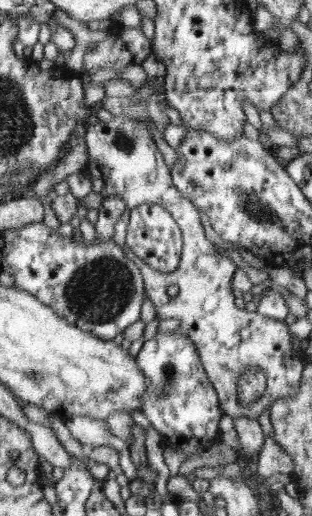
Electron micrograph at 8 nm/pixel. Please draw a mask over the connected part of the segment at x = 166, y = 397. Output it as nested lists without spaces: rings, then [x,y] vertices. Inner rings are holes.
[[[178,330],[173,333],[158,331],[152,339],[144,341],[137,359],[149,382],[141,413],[159,432],[163,443],[181,450],[186,458],[220,443],[218,421],[222,417],[221,403],[218,403],[219,395],[210,383],[210,376],[202,369],[195,342]]]

